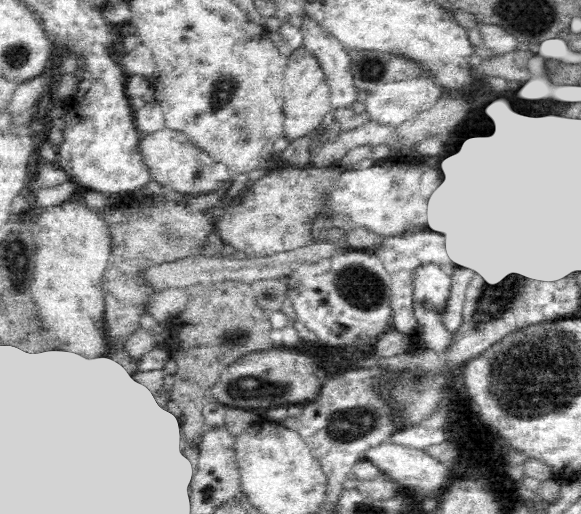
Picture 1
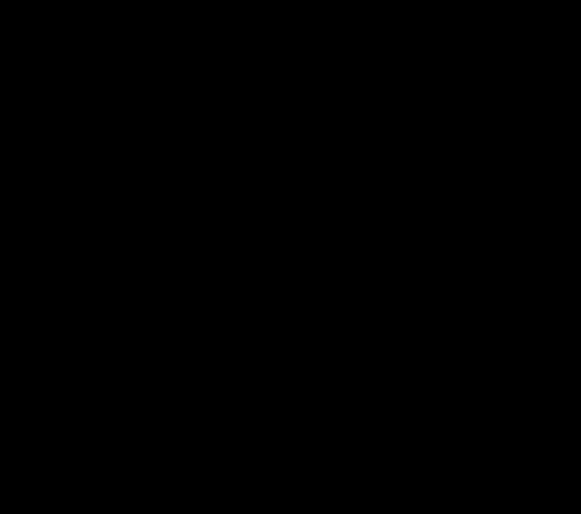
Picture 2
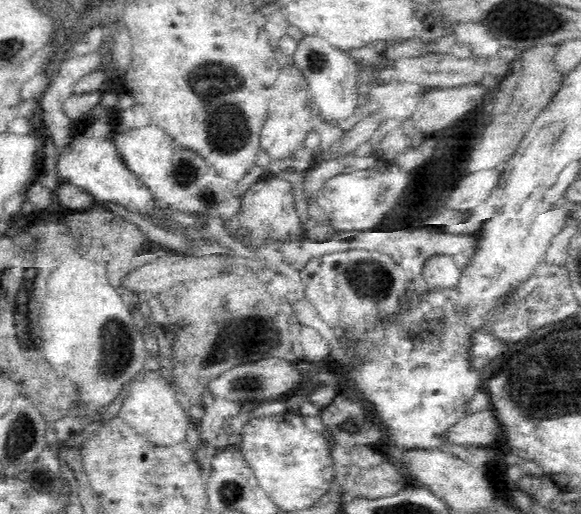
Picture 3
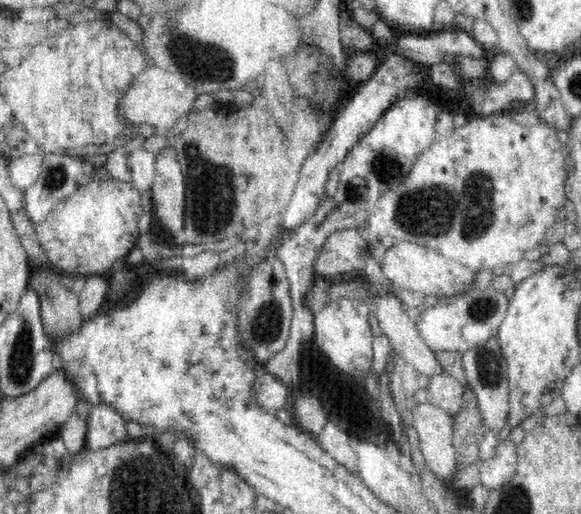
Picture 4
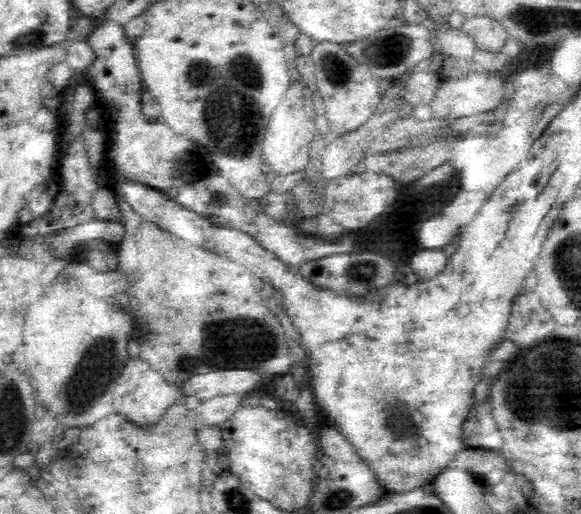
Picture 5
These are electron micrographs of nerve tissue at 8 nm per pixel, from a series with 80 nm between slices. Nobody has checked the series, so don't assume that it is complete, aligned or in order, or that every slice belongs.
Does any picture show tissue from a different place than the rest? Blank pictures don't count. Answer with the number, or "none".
none

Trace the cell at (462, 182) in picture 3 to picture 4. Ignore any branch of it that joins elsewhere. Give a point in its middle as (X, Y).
(334, 441)

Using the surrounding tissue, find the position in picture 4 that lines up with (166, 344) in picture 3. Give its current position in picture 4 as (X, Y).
(211, 115)

